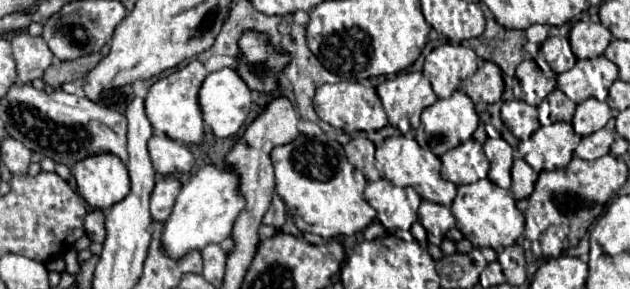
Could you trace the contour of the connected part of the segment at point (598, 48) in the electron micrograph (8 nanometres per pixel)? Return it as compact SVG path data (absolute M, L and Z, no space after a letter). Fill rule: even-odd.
M578 21L570 31L570 45L578 59L594 59L604 53L612 41L612 33L602 23Z

